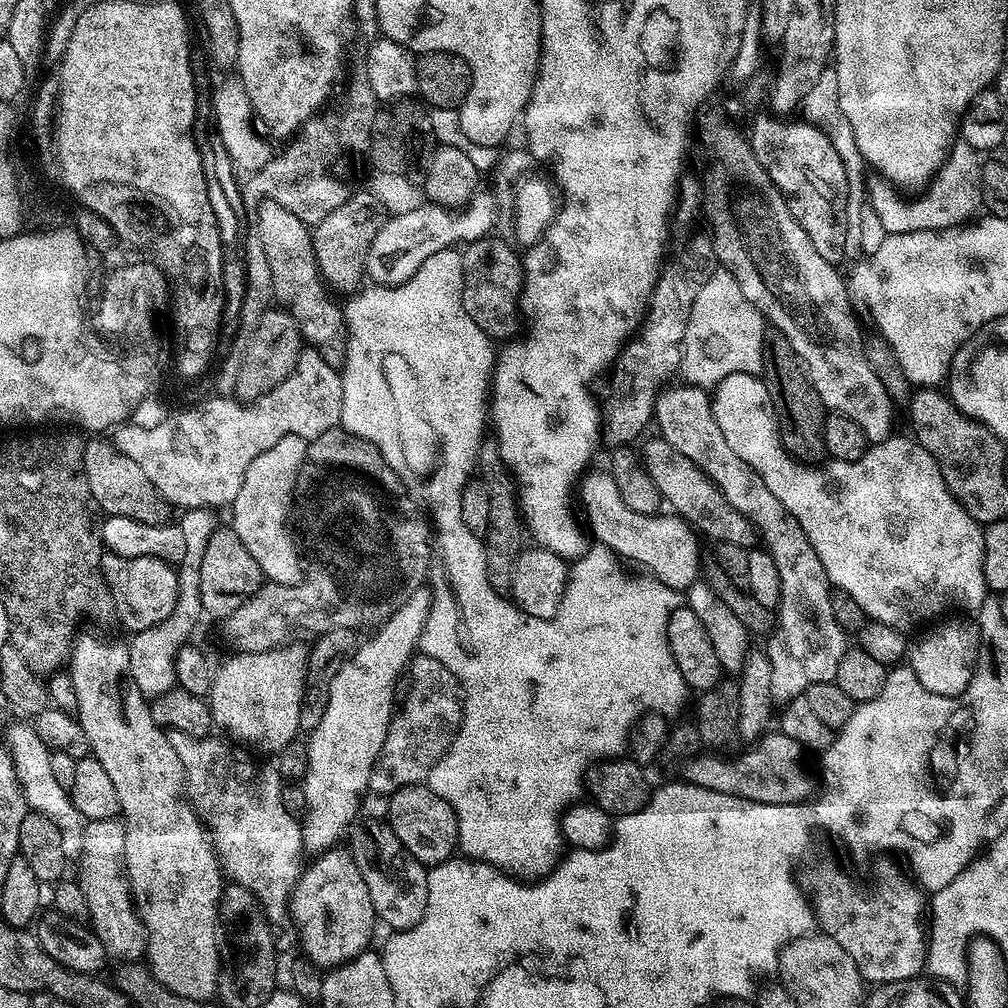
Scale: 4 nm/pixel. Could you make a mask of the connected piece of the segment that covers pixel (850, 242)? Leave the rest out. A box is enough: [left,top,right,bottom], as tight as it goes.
[802,66,868,262]

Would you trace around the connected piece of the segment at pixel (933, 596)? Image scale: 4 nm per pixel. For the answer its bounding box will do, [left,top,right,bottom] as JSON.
[711,372,989,630]

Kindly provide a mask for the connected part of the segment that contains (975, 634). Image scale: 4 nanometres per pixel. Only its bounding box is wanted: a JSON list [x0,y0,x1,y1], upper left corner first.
[910,618,982,696]

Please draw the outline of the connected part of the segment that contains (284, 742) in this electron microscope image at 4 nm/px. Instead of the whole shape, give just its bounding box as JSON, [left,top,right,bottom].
[206,643,308,753]

